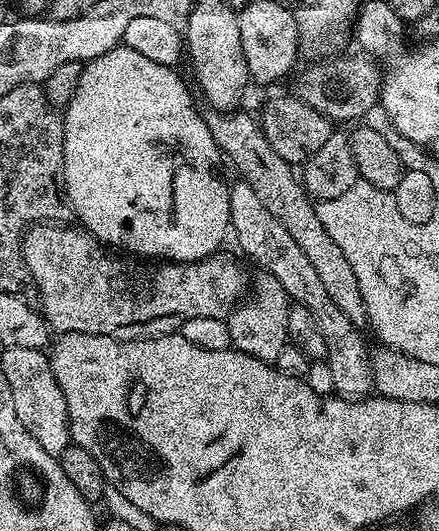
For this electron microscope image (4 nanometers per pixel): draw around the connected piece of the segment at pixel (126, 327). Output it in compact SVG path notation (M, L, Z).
M40 222L28 228L23 234L23 261L27 267L30 283L33 285L33 288L35 284L36 290L39 291L40 305L38 304L38 307L41 309L41 315L48 325L54 331L56 328L56 333L66 334L68 332L76 332L77 334L97 334L98 336L108 336L114 340L141 340L145 336L165 336L174 333L185 322L189 322L189 318L217 318L218 320L222 320L230 316L235 305L244 299L245 293L248 291L248 277L243 277L243 272L239 269L238 262L233 257L226 256L226 251L220 250L214 256L207 256L204 260L189 262L188 264L140 262L135 258L124 258L122 255L112 254L104 245L99 243L96 236L92 236L90 232L82 227L67 227L71 226L64 226L59 222Z

